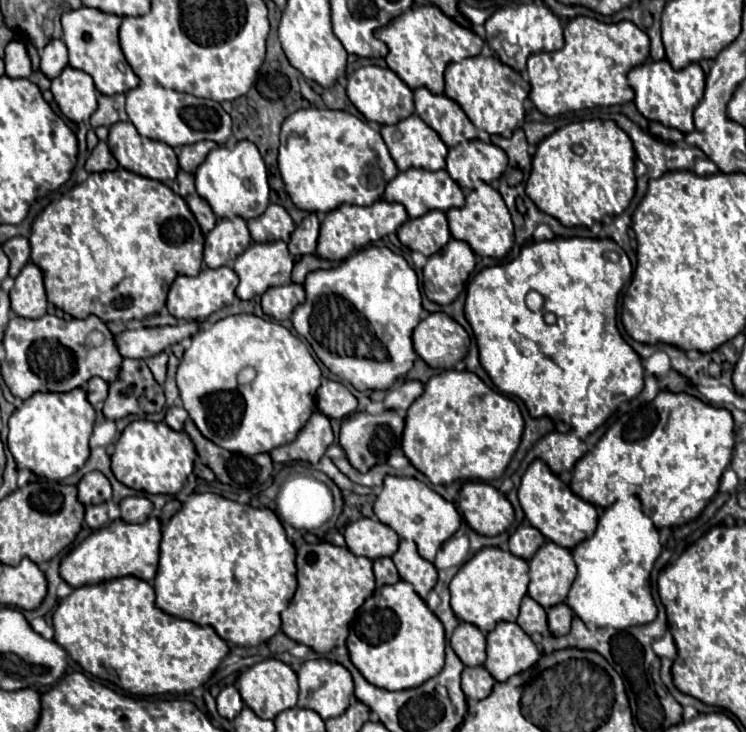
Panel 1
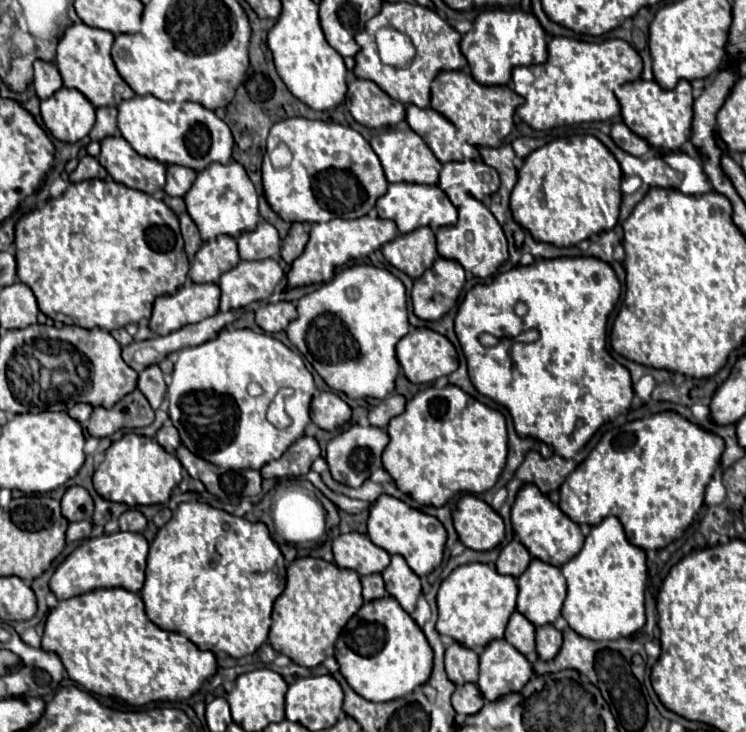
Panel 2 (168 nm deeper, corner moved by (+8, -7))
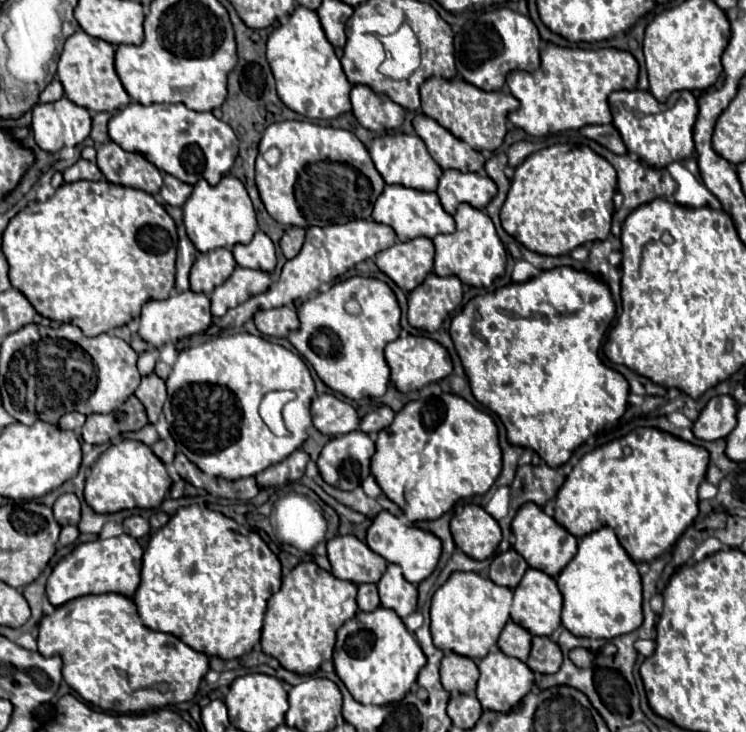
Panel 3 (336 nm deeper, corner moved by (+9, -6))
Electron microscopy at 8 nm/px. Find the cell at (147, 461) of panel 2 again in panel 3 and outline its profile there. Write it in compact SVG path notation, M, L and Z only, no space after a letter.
M121 441L119 445L111 445L97 461L95 465L91 467L91 473L87 475L87 481L85 481L85 503L99 515L105 515L105 513L117 513L117 511L123 511L123 509L157 509L161 505L161 501L165 499L165 495L169 493L169 487L171 487L171 477L165 469L165 465L155 457L155 453L139 443L139 441Z

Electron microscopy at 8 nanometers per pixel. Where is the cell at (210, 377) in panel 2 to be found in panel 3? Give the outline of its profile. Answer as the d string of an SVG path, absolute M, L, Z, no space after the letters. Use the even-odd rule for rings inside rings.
M235 333L227 337L217 337L197 347L183 349L177 355L173 371L167 377L165 385L167 385L167 401L163 405L163 413L169 423L171 437L175 439L177 449L191 463L203 469L203 473L211 477L223 477L227 481L255 477L269 465L275 465L285 457L289 457L307 439L307 429L311 427L309 407L316 396L311 373L305 361L297 353L277 343L271 343L263 337L255 337L249 333ZM271 391L293 391L297 395L289 405L285 405L285 423L287 423L287 429L291 431L285 437L273 435L267 429L267 425L261 425L259 421L259 403Z

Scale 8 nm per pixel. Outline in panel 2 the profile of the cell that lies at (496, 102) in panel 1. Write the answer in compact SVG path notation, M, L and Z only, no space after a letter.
M462 70L440 72L432 82L432 108L448 118L472 146L498 148L512 132L514 112L522 102L524 98L520 98L508 86L484 86L476 82L472 74Z

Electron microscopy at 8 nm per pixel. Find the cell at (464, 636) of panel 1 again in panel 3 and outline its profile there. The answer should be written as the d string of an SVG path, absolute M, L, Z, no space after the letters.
M445 651L441 661L441 685L449 693L475 693L479 669L473 659Z

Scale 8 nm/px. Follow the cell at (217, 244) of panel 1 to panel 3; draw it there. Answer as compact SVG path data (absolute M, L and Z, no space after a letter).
M213 249L209 253L199 253L191 269L191 291L209 295L217 285L227 281L235 265L237 263L229 249Z

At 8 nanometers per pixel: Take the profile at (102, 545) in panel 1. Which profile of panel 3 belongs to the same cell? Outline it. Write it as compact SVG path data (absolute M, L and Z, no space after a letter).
M127 533L111 539L81 543L55 565L53 573L47 579L47 597L55 607L83 595L119 593L125 597L133 597L139 585L141 557L143 557L143 549L139 547L137 539L133 539Z

